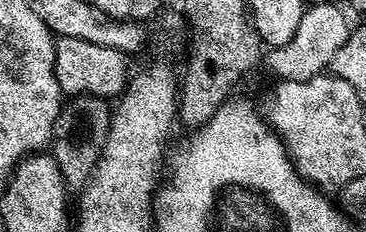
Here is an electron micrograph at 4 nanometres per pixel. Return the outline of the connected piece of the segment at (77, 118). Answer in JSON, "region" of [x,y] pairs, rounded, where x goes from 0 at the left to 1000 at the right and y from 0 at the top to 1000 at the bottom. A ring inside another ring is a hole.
{"region":[[[249,405],[197,418],[164,470],[134,616],[134,659],[158,707],[161,737],[172,746],[175,789],[216,810],[246,772],[281,664],[281,625],[301,543],[303,474],[295,444],[279,422],[257,422]]]}

